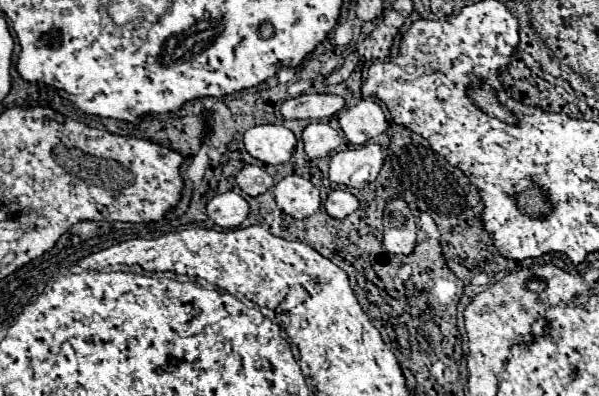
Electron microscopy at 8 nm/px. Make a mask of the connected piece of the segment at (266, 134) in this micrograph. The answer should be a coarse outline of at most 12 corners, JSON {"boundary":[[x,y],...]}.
{"boundary":[[279,124],[245,132],[247,152],[265,164],[283,164],[295,134]]}

